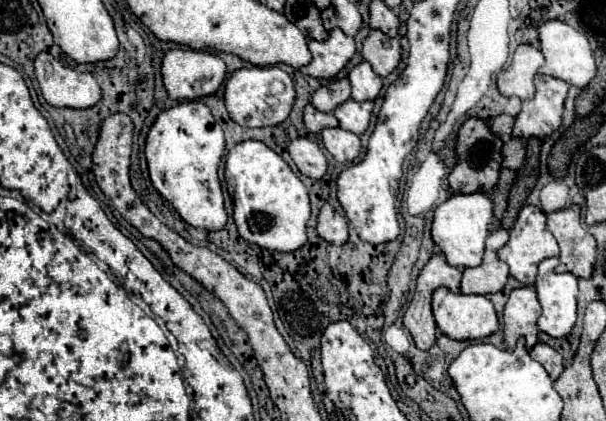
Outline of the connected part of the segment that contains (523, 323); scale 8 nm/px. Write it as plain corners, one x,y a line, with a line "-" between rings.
520,287
510,293
510,299
504,309
504,345
506,349
514,349
520,337
526,339
526,349
532,349
538,341
538,325
540,303
536,297
536,289

